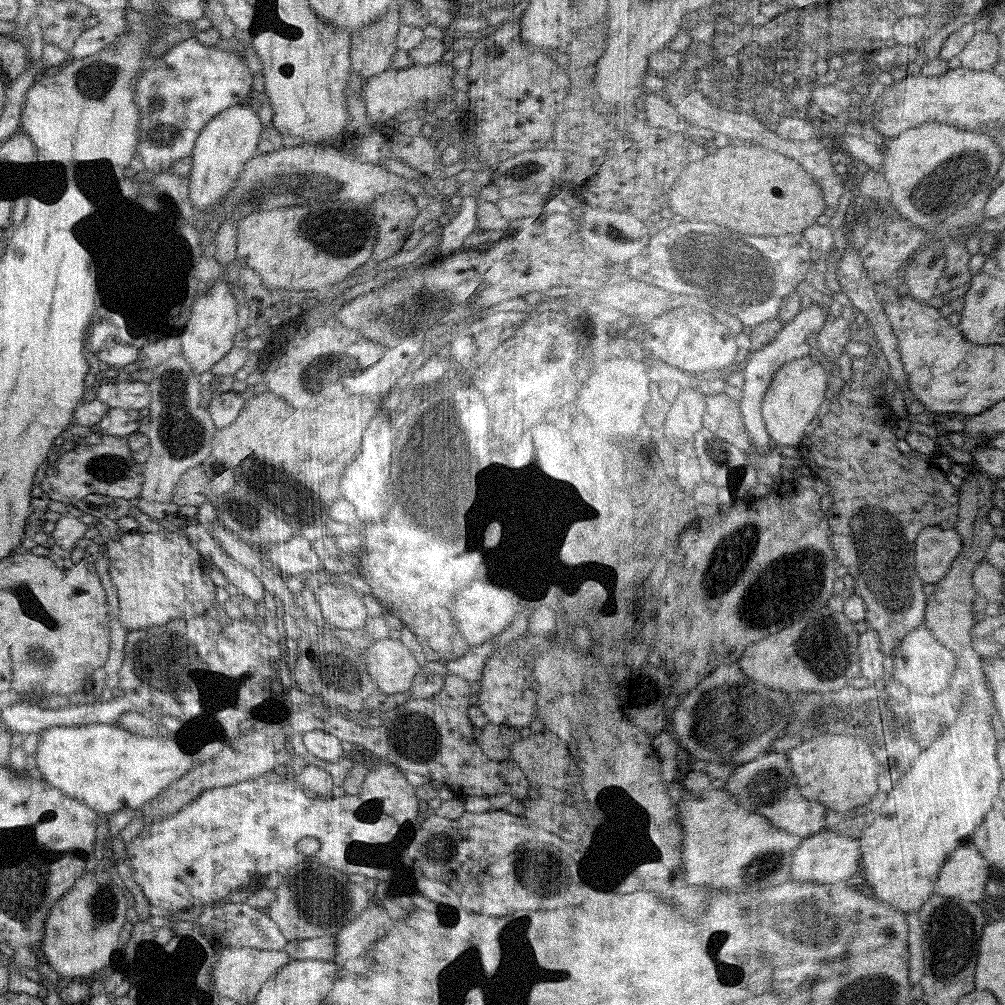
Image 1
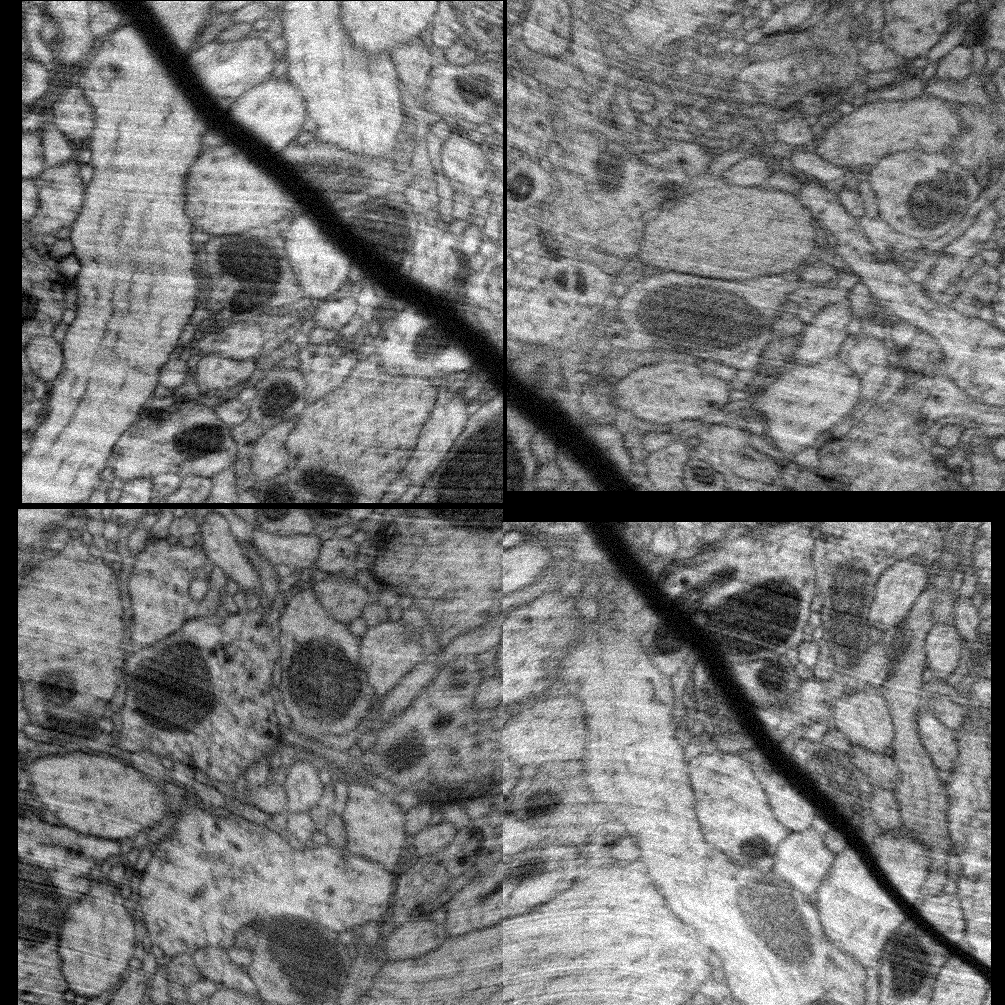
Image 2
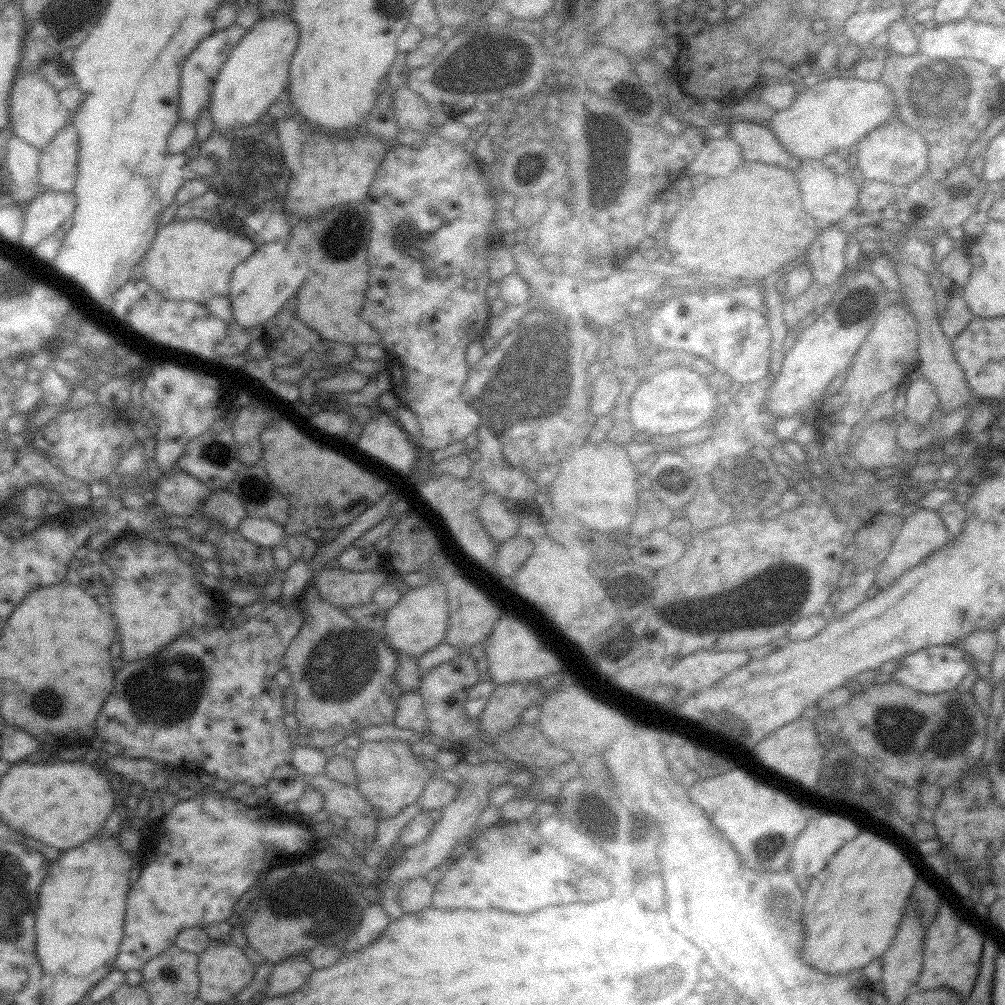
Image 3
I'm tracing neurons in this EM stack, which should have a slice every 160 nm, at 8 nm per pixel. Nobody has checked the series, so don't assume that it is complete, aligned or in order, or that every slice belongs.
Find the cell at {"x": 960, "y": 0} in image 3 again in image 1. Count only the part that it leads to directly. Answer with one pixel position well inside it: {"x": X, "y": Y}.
{"x": 984, "y": 53}

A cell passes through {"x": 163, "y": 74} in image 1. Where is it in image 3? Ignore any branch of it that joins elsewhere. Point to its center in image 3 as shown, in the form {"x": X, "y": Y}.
{"x": 200, "y": 70}

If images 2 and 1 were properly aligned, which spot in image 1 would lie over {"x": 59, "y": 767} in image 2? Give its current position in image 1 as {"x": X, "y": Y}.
{"x": 49, "y": 733}

